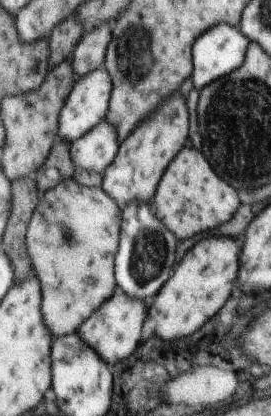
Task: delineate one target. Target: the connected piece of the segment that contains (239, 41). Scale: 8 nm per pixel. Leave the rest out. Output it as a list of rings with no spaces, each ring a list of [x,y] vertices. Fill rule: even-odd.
[[[220,25],[220,29],[212,29],[212,33],[204,33],[200,41],[196,41],[196,49],[192,49],[192,85],[196,91],[212,81],[225,79],[243,63],[249,41],[240,33],[239,25],[228,27]]]

